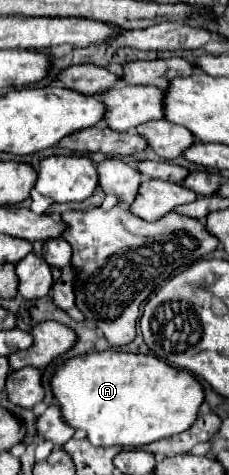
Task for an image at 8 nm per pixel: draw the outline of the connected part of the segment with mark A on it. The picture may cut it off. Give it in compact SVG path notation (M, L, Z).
M87 352L65 360L51 378L53 396L63 420L85 430L95 446L141 448L161 438L185 432L203 404L203 388L185 370L173 368L153 354L133 352Z

